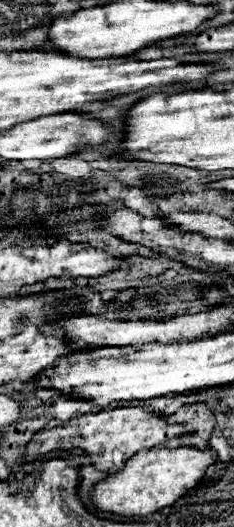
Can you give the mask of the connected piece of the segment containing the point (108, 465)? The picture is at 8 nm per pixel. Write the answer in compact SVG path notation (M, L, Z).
M149 408L103 410L99 414L85 414L79 418L71 418L65 424L61 420L49 420L49 424L31 438L21 462L35 462L37 458L41 458L49 452L79 448L91 456L91 462L97 470L117 472L139 450L157 448L157 446L169 442L171 438L177 438L179 434L183 434L183 430L185 430L185 426L167 424L165 416L159 416L159 414L151 412Z

